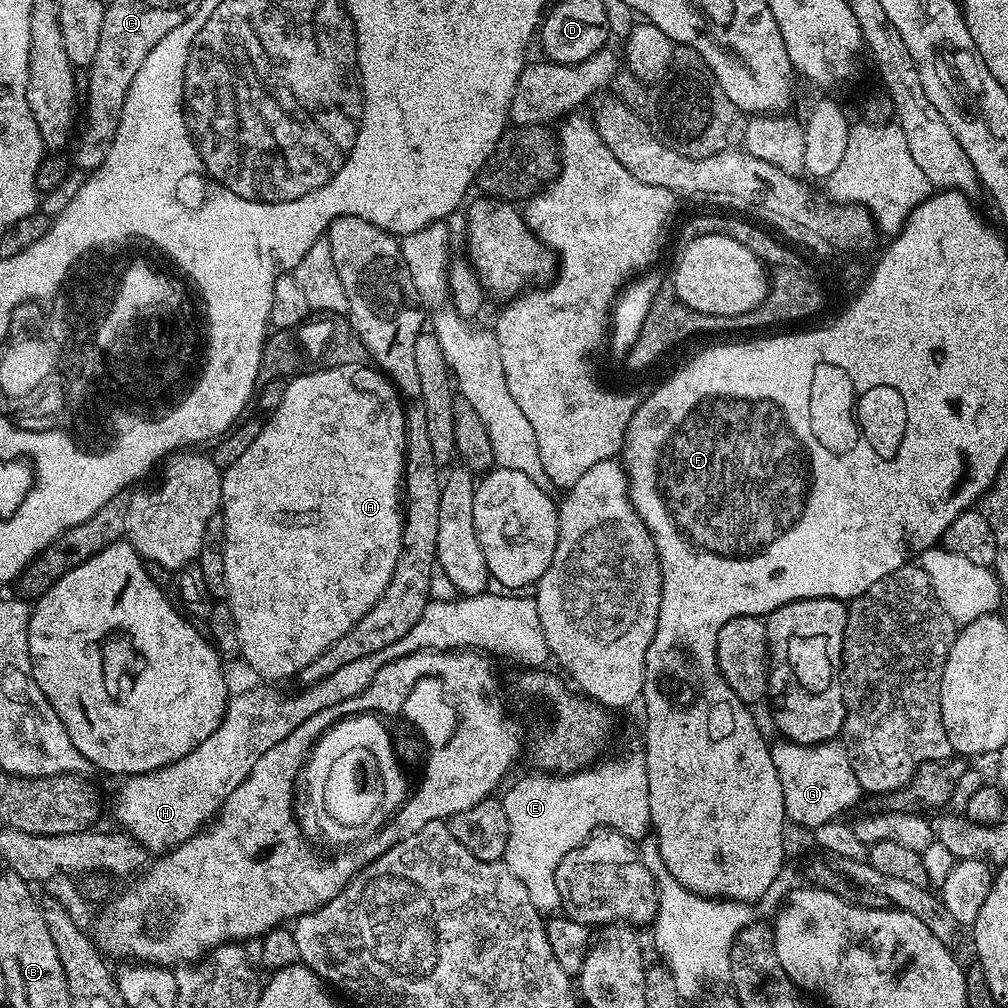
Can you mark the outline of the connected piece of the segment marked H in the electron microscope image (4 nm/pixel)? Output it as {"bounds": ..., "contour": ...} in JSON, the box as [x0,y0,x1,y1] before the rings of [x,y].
{"bounds":[116,590,550,854],"contour":[[[489,590],[480,593],[479,596],[460,596],[456,600],[433,599],[422,610],[422,618],[414,622],[414,630],[410,634],[405,634],[403,638],[398,638],[394,646],[386,646],[386,650],[378,650],[374,654],[366,654],[366,658],[358,658],[354,662],[341,666],[339,670],[334,670],[321,680],[311,681],[301,692],[296,692],[293,696],[287,696],[284,692],[279,692],[276,686],[260,686],[264,688],[252,688],[249,692],[240,692],[231,697],[228,701],[228,708],[224,712],[222,722],[214,734],[210,734],[206,745],[208,752],[208,784],[188,784],[188,776],[184,773],[186,767],[185,761],[179,760],[173,764],[167,764],[166,767],[158,769],[156,772],[143,772],[140,776],[130,776],[123,781],[120,788],[120,805],[116,808],[117,818],[124,824],[131,835],[135,836],[149,853],[160,854],[165,850],[171,850],[178,844],[184,844],[191,836],[196,835],[215,817],[216,813],[242,786],[242,782],[254,770],[254,762],[270,750],[270,746],[278,746],[290,730],[302,726],[306,718],[318,714],[318,710],[326,710],[326,706],[338,706],[338,702],[346,702],[358,694],[365,692],[374,682],[374,674],[382,670],[390,662],[394,662],[403,656],[409,656],[415,652],[450,652],[453,650],[479,650],[481,653],[489,654],[493,652],[496,656],[509,656],[512,660],[524,664],[525,669],[540,670],[545,667],[544,663],[549,663],[550,653],[546,646],[546,634],[542,634],[542,622],[538,618],[538,606],[531,595],[526,594],[502,594],[499,596],[496,590]]]}

